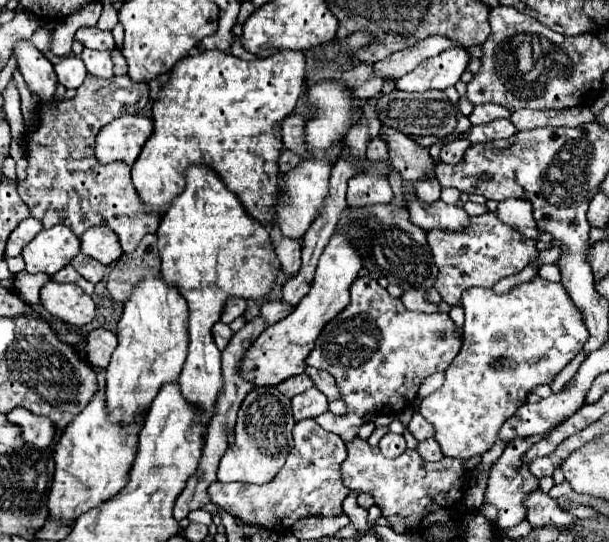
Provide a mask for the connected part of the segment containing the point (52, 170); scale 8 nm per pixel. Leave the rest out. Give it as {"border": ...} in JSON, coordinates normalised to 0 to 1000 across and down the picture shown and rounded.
{"border":[[[144,137],[118,185],[102,185],[89,199],[66,196],[62,232],[43,244],[46,328],[30,339],[30,358],[53,402],[66,406],[72,421],[105,413],[128,439],[151,417],[177,417],[194,432],[204,465],[223,461],[240,432],[259,424],[263,399],[233,391],[230,365],[217,343],[213,306],[200,299],[167,306],[154,292],[154,258],[171,221],[230,210],[243,185],[246,166],[236,151],[217,151],[210,140],[167,148]]]}

